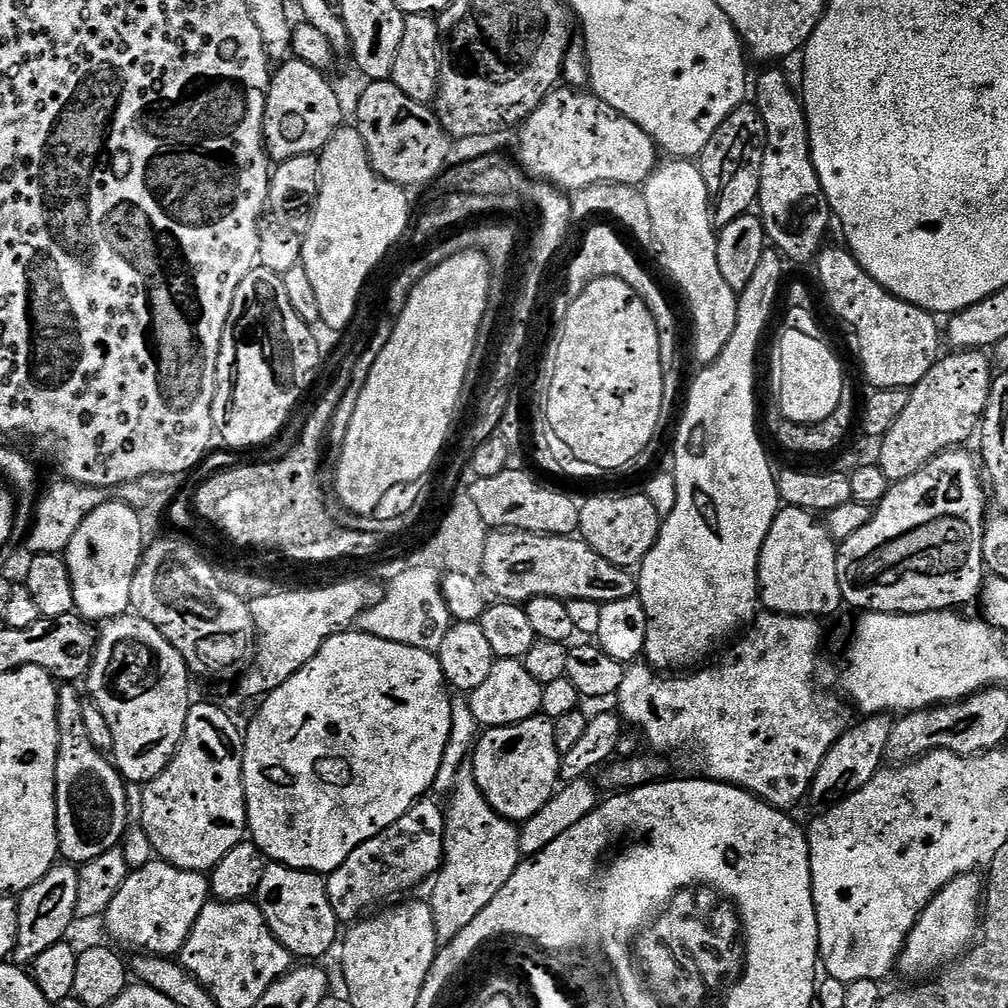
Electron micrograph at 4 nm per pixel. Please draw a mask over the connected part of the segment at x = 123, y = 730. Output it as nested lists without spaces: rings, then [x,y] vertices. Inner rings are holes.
[[[125,614],[107,621],[100,629],[90,657],[94,671],[88,684],[89,697],[102,712],[114,738],[110,756],[116,771],[129,785],[143,786],[172,760],[184,732],[190,707],[188,664],[170,641],[141,616]]]

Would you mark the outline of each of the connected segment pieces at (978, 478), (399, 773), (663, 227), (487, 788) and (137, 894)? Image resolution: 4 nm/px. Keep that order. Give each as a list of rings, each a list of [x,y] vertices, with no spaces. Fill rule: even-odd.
[[[949,450],[938,454],[929,464],[922,465],[914,474],[910,474],[910,478],[895,481],[889,487],[888,493],[880,500],[880,503],[875,505],[870,522],[866,522],[866,526],[862,526],[856,534],[850,534],[850,538],[846,538],[839,545],[836,554],[838,586],[845,605],[853,604],[854,607],[860,608],[861,613],[891,612],[898,616],[909,616],[920,612],[956,610],[961,607],[960,596],[968,596],[972,601],[979,597],[986,579],[986,565],[984,563],[984,522],[986,519],[984,492],[986,496],[986,488],[982,483],[982,472],[978,467],[977,457],[973,453],[972,457],[970,453],[960,451],[964,450]]]
[[[345,630],[332,636],[320,647],[318,654],[314,654],[314,658],[310,658],[310,662],[306,662],[306,666],[298,670],[298,674],[282,682],[278,690],[263,697],[261,704],[264,705],[249,722],[248,733],[245,736],[243,733],[240,773],[244,779],[247,831],[252,843],[269,861],[277,864],[321,874],[338,870],[338,866],[342,866],[342,862],[346,862],[346,858],[350,858],[350,854],[358,846],[362,846],[362,842],[382,834],[382,830],[398,822],[398,818],[402,818],[402,814],[406,814],[406,810],[410,810],[410,806],[414,806],[417,800],[429,795],[448,745],[452,725],[452,701],[439,659],[429,649],[390,642],[386,638],[374,638],[359,630]]]
[[[688,158],[665,161],[644,181],[642,191],[646,210],[650,210],[650,222],[654,222],[659,251],[664,251],[664,264],[673,282],[693,280],[696,283],[682,285],[680,292],[692,311],[692,348],[696,351],[697,365],[707,366],[719,358],[730,342],[730,334],[734,334],[734,322],[738,322],[738,293],[724,281],[722,270],[718,270],[718,232],[712,222],[706,182],[699,167]]]
[[[543,715],[531,716],[526,722],[518,722],[501,728],[489,728],[475,741],[470,752],[470,771],[478,790],[486,802],[500,816],[513,822],[530,819],[558,791],[560,757],[554,746],[554,726]]]
[[[153,858],[149,864],[129,871],[128,876],[118,886],[117,892],[103,909],[104,928],[120,944],[129,944],[144,954],[171,957],[179,953],[188,940],[188,934],[204,905],[210,900],[210,882],[202,872],[187,872],[184,868],[176,868],[159,858]]]

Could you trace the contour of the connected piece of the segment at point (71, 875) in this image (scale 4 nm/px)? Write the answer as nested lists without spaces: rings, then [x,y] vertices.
[[[68,862],[57,863],[38,883],[19,893],[16,910],[16,946],[14,949],[17,961],[31,962],[42,950],[61,943],[67,937],[64,935],[67,934],[68,927],[74,924],[77,896],[77,869]]]

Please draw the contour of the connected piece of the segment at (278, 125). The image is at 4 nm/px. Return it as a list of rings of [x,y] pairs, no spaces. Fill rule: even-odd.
[[[289,58],[271,73],[264,111],[264,147],[273,161],[319,154],[342,126],[344,108],[325,73]]]

